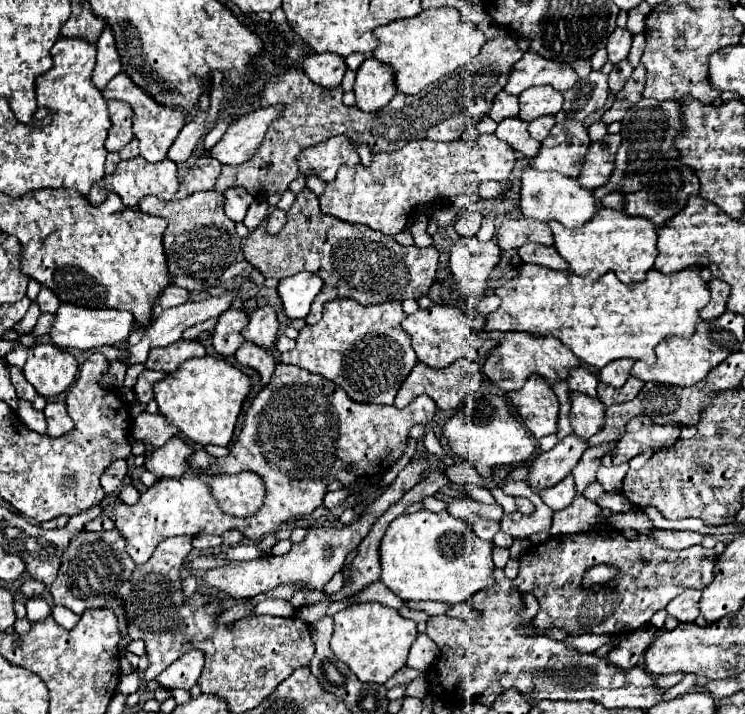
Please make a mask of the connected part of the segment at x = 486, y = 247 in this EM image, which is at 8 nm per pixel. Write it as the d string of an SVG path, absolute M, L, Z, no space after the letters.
M458 238L450 248L450 270L462 296L482 298L490 272L500 262L500 248L494 242L482 244L478 238Z

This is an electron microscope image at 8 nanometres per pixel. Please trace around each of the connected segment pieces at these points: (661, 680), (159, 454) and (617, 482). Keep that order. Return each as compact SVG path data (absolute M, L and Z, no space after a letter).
M674 674L674 676L656 676L656 678L654 678L654 686L666 690L666 688L672 688L672 686L676 686L678 682L682 682L682 678L684 678L682 674Z
M172 438L166 446L155 448L146 458L144 467L157 478L174 478L186 472L190 466L186 460L192 456L192 448L182 438Z
M628 464L610 466L610 468L600 466L598 468L598 482L602 484L604 492L620 492L626 472L628 472Z

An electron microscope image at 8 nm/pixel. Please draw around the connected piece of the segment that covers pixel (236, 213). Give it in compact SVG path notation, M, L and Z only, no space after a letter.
M230 188L224 192L226 196L226 204L224 204L224 212L232 222L242 222L250 204L252 204L252 196L242 192L242 188Z

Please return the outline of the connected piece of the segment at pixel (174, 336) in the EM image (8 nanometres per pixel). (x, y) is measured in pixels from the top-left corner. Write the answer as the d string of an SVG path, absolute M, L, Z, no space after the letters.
M230 292L230 294L222 294L222 296L212 296L208 300L202 300L202 302L186 302L182 306L176 306L176 308L168 308L164 310L160 316L156 316L156 320L152 320L150 326L144 326L144 328L134 328L128 336L128 346L126 346L126 354L124 354L124 364L126 366L132 366L132 364L144 364L146 358L148 358L148 352L150 348L164 348L164 346L170 346L174 342L180 340L182 332L194 324L200 324L200 322L206 322L210 318L218 318L224 310L230 308L232 300L236 298L236 292Z

